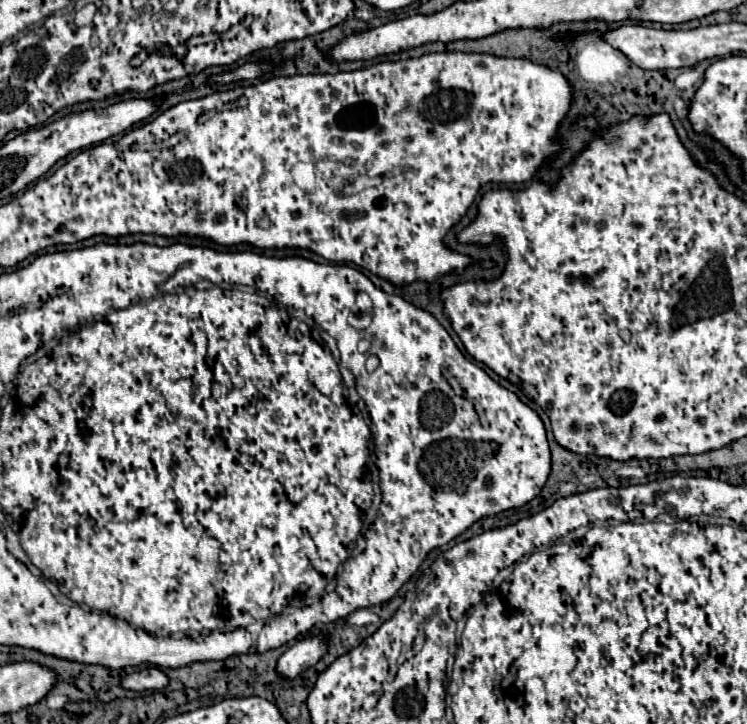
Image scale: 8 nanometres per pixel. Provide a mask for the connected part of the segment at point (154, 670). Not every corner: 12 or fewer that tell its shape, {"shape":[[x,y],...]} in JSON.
{"shape":[[157,666],[141,668],[121,682],[129,690],[161,690],[169,684]]}

